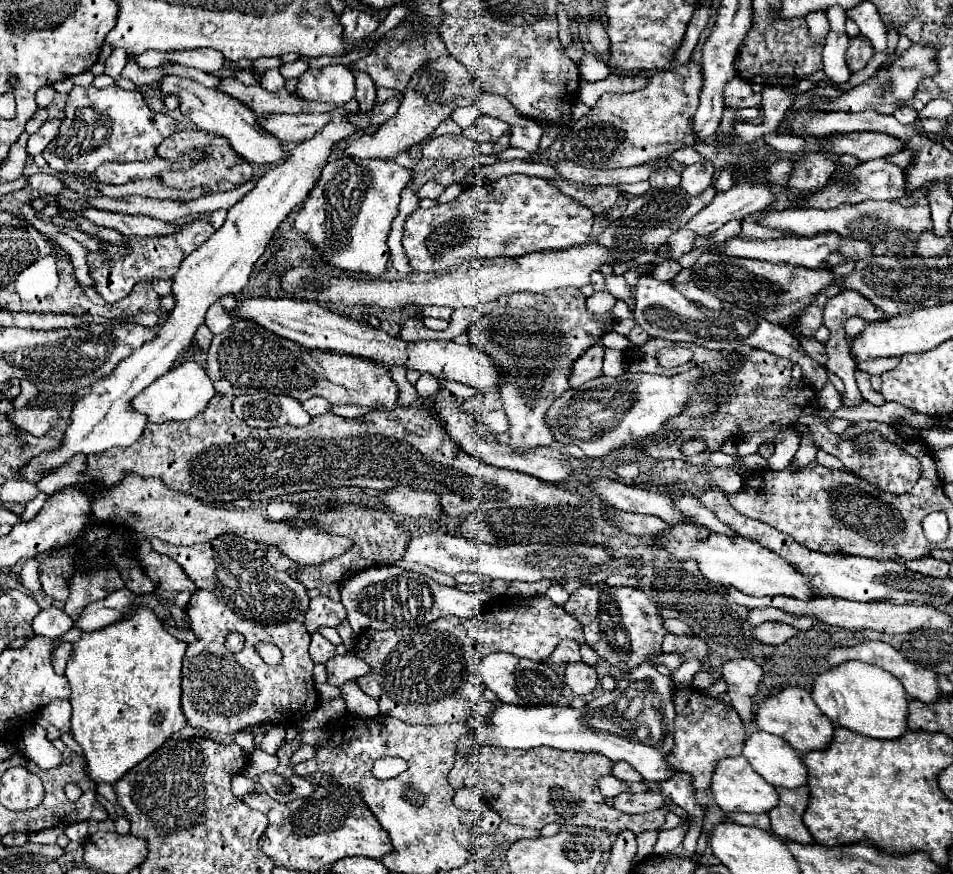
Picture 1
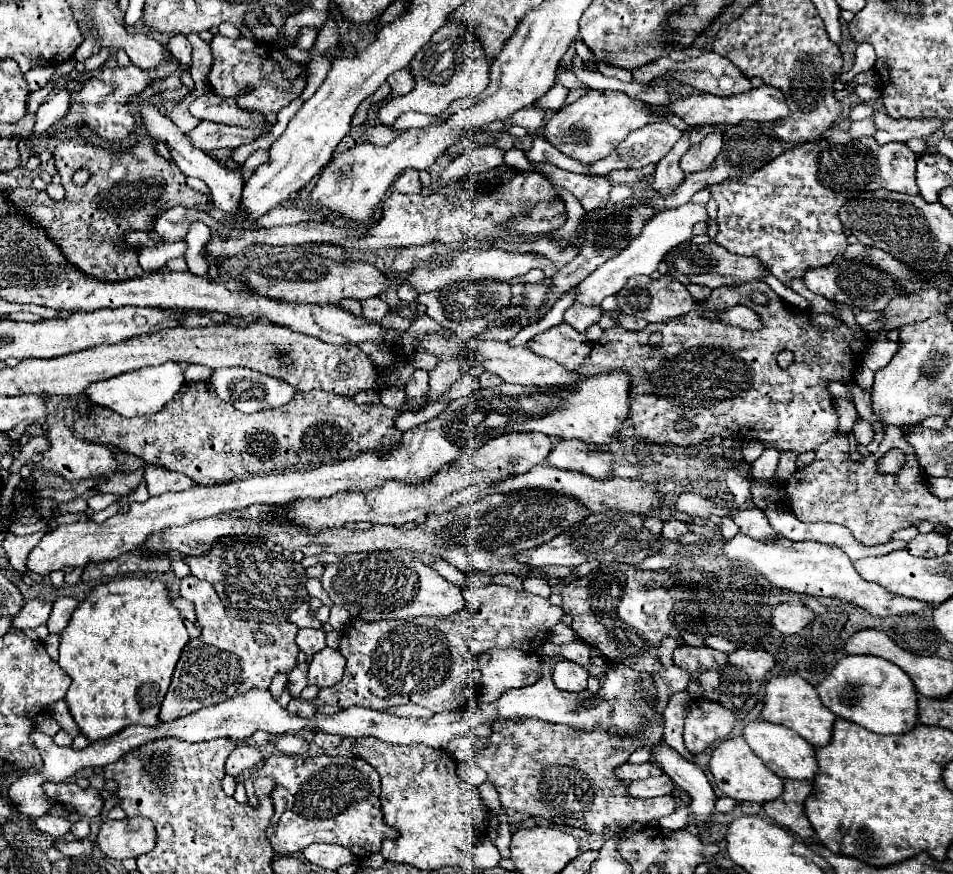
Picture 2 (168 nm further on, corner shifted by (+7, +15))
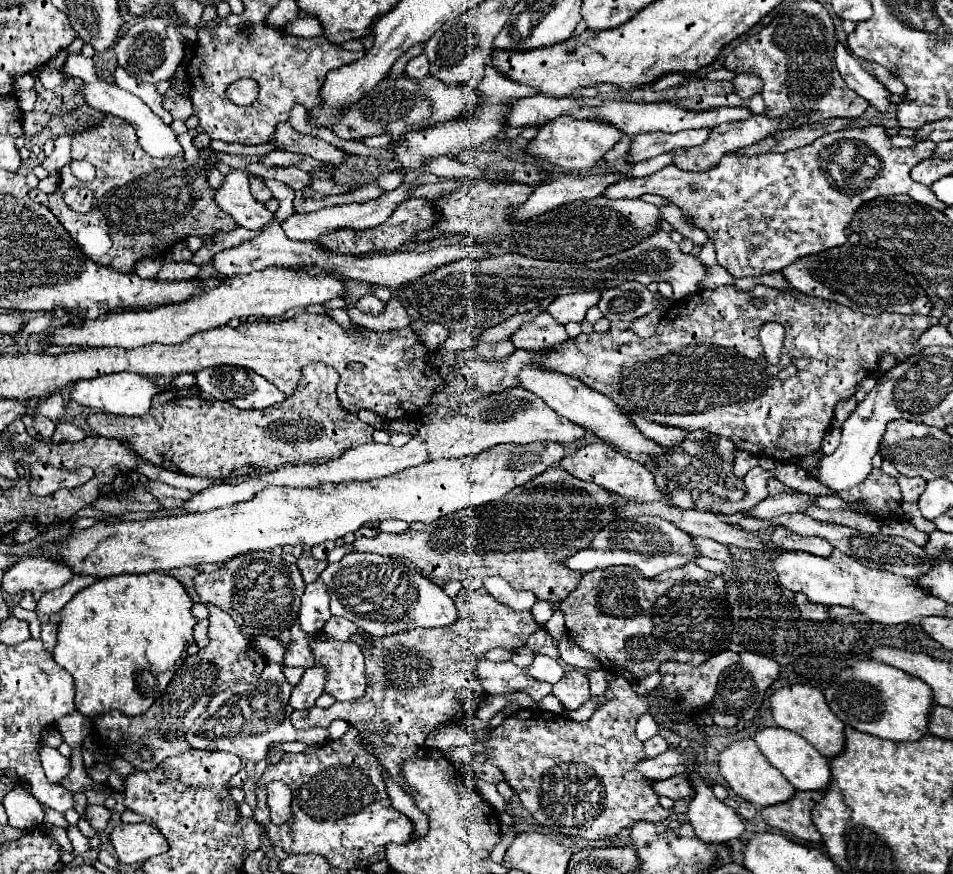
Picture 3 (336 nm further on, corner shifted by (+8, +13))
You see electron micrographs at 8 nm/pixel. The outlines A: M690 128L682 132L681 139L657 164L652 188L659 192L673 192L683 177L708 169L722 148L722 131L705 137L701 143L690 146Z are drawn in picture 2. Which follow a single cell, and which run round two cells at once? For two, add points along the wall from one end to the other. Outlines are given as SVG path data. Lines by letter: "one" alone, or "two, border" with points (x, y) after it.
A: two, border (690, 146), (678, 161), (678, 166), (685, 175)

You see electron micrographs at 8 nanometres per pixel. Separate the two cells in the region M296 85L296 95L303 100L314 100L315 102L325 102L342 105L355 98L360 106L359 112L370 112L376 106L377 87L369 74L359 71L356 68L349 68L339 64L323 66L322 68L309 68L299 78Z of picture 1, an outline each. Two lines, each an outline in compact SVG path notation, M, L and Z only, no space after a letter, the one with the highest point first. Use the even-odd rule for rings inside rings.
M339 64L309 68L296 85L296 95L303 100L314 100L342 105L356 96L351 68Z
M351 68L350 71L354 76L354 84L356 86L355 99L360 106L359 112L370 112L377 104L375 101L377 100L377 96L375 96L377 87L375 87L375 83L373 83L369 74L356 68Z

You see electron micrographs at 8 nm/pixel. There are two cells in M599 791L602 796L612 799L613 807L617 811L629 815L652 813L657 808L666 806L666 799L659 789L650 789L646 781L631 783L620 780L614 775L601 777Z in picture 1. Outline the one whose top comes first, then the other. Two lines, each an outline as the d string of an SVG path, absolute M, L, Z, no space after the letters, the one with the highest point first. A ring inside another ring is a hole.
M614 775L601 777L598 787L601 795L609 799L615 798L624 792L644 793L644 791L650 790L649 784L644 780L638 783L631 783L626 780L620 780Z
M659 789L644 791L644 793L629 793L624 792L615 798L612 798L613 807L617 811L629 815L642 815L652 813L657 808L666 806L666 799Z

